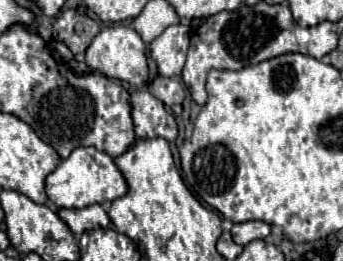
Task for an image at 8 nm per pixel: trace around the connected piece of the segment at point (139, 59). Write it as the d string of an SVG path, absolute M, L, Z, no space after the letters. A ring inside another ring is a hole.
M124 24L104 26L102 32L92 40L86 50L86 64L92 70L106 74L112 80L128 82L130 86L144 88L148 84L148 64L146 64L146 44L142 42L140 34Z

